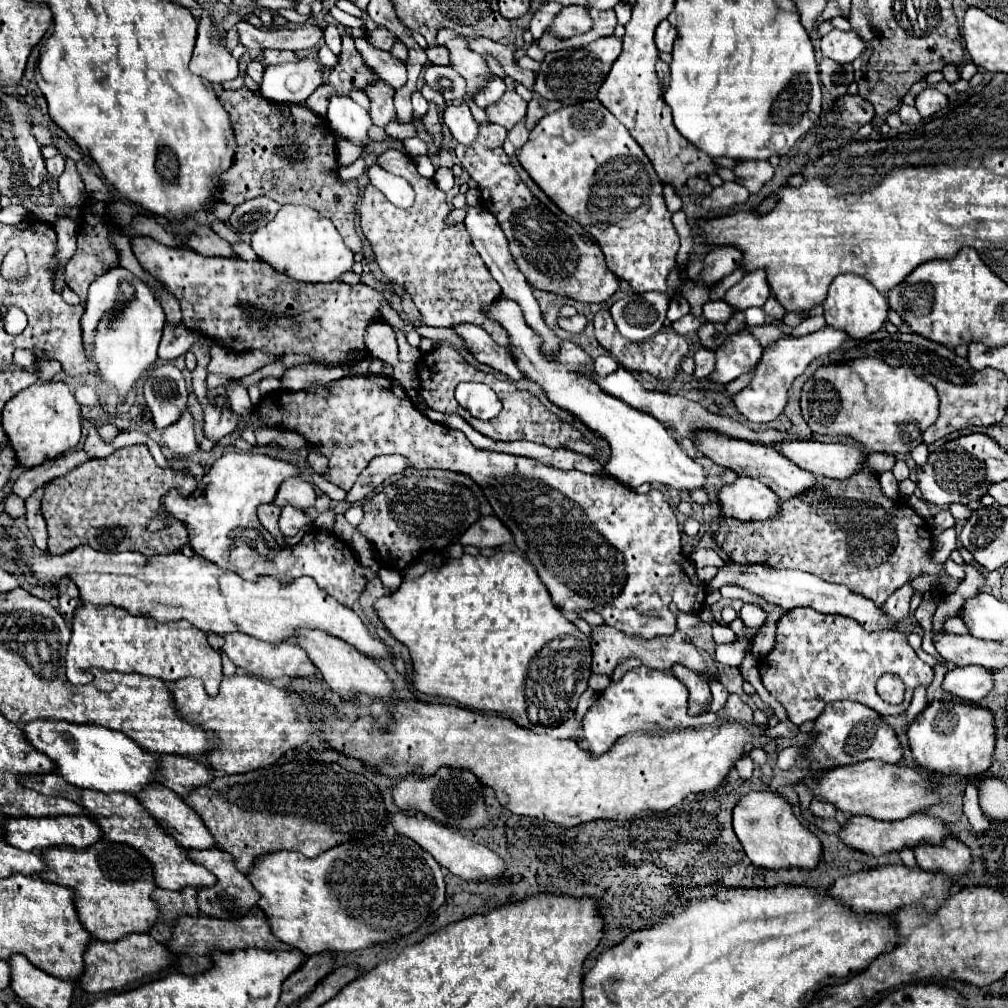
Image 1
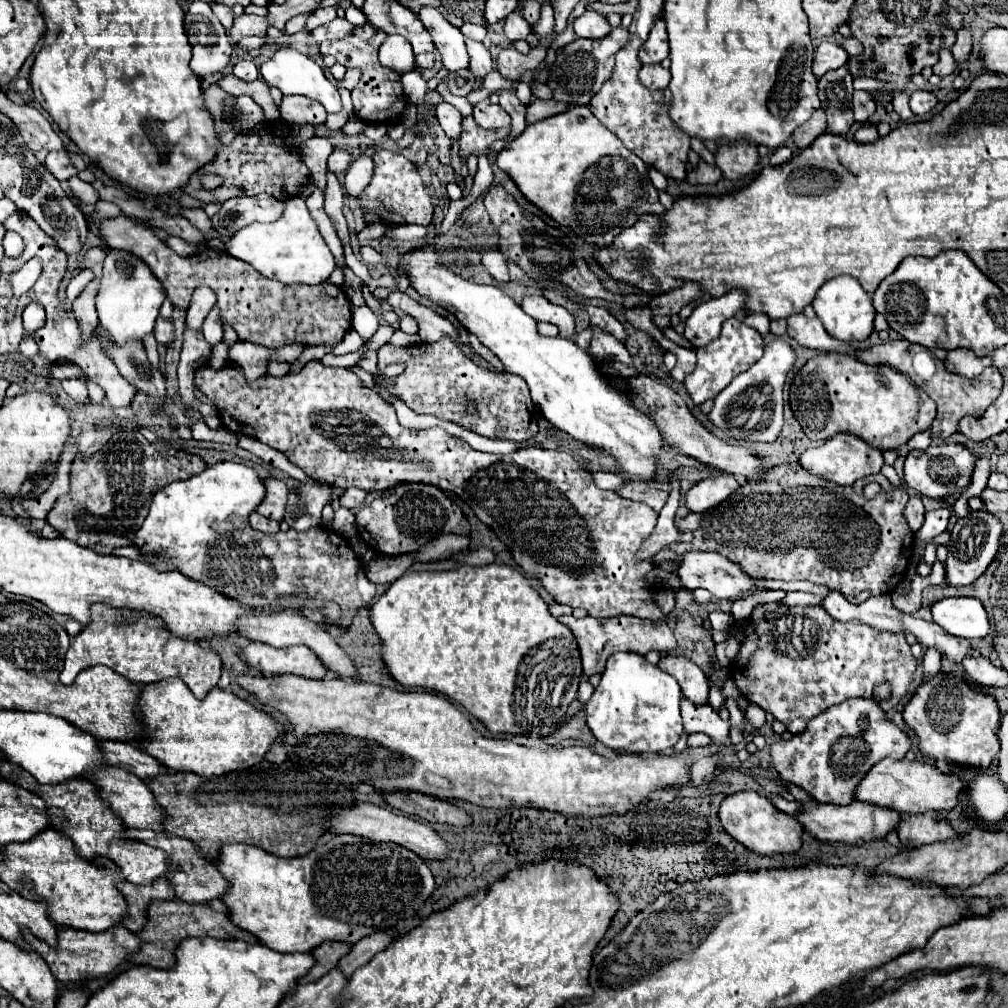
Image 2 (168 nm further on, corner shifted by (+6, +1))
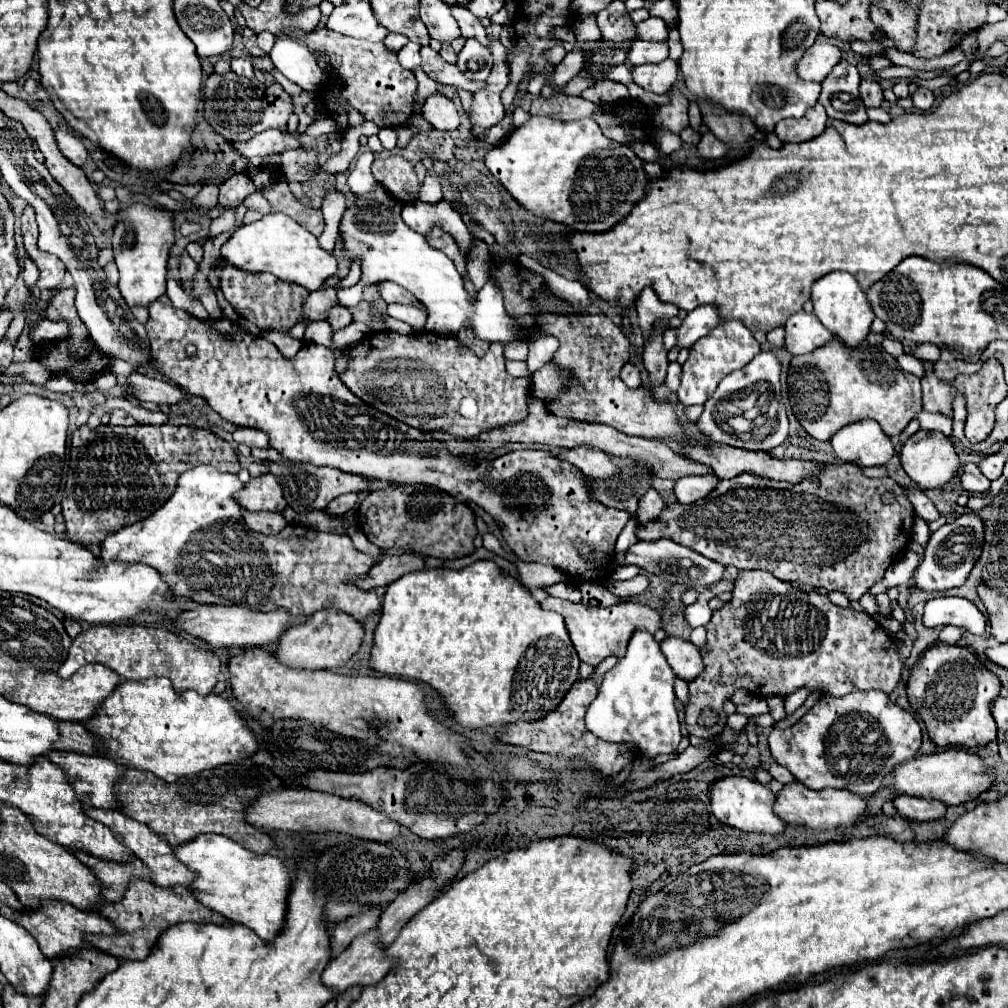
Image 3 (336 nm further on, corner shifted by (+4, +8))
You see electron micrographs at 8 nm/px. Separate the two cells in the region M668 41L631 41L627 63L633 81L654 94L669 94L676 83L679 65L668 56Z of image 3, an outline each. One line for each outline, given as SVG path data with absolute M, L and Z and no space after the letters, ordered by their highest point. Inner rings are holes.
M631 41L631 47L628 47L627 63L630 67L634 67L663 62L669 58L668 46L668 41Z
M666 58L663 62L641 64L630 68L635 84L659 95L671 92L679 74L679 65L671 58Z

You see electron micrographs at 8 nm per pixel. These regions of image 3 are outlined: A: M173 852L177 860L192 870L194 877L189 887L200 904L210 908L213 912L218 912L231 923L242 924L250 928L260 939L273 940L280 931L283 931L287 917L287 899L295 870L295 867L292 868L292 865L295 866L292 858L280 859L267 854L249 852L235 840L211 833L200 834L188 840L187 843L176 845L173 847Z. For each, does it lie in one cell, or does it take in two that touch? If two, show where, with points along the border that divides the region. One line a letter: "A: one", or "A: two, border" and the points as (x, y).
A: one

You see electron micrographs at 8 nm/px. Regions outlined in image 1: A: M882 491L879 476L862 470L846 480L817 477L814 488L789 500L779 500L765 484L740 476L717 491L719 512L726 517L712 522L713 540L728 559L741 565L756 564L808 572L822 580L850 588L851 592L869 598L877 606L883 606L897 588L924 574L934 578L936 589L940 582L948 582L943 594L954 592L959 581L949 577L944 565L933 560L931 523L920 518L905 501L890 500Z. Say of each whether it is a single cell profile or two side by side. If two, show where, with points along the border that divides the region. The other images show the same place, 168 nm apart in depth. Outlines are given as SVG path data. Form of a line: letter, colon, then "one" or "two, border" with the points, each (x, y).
A: two, border (779, 500), (777, 503), (778, 509), (770, 517), (749, 520), (726, 517)

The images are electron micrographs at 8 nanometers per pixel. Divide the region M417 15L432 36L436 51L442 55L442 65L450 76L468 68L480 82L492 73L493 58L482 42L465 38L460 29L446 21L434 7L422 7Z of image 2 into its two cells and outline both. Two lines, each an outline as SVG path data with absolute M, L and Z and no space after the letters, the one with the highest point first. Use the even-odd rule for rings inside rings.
M422 7L417 15L432 36L436 51L442 55L442 65L450 76L454 76L459 69L469 67L465 35L460 29L446 21L434 7Z
M465 38L467 53L470 58L469 67L472 75L476 77L476 81L484 80L486 75L492 73L493 58L490 56L490 51L484 47L480 41L474 41L471 38Z

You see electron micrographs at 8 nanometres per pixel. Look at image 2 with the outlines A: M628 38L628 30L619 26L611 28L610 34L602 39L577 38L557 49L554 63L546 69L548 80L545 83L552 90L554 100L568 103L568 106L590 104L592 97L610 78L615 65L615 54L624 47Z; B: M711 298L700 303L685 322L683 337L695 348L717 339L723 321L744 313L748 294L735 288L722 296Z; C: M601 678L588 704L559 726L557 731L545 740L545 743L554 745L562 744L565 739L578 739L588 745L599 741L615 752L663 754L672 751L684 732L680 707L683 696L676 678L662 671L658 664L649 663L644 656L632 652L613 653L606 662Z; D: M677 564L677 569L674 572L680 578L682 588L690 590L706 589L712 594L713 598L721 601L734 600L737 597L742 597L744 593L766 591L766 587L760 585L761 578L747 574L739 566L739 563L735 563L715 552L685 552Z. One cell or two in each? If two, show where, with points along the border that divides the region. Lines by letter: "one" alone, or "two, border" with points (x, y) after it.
A: one
B: one
C: two, border (583, 709), (585, 723), (590, 733), (597, 740)
D: one

